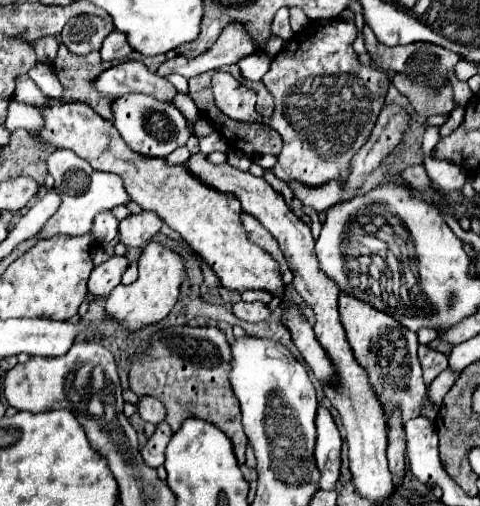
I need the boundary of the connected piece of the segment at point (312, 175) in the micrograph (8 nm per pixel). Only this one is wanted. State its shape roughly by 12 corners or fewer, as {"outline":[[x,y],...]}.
{"outline":[[320,19],[256,93],[216,71],[218,109],[274,127],[286,183],[344,179],[388,91],[356,25]]}

